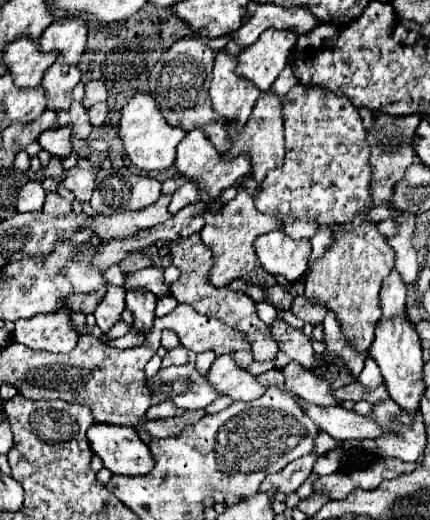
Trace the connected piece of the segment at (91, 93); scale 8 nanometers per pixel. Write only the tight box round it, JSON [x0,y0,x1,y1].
[82,81,108,109]

